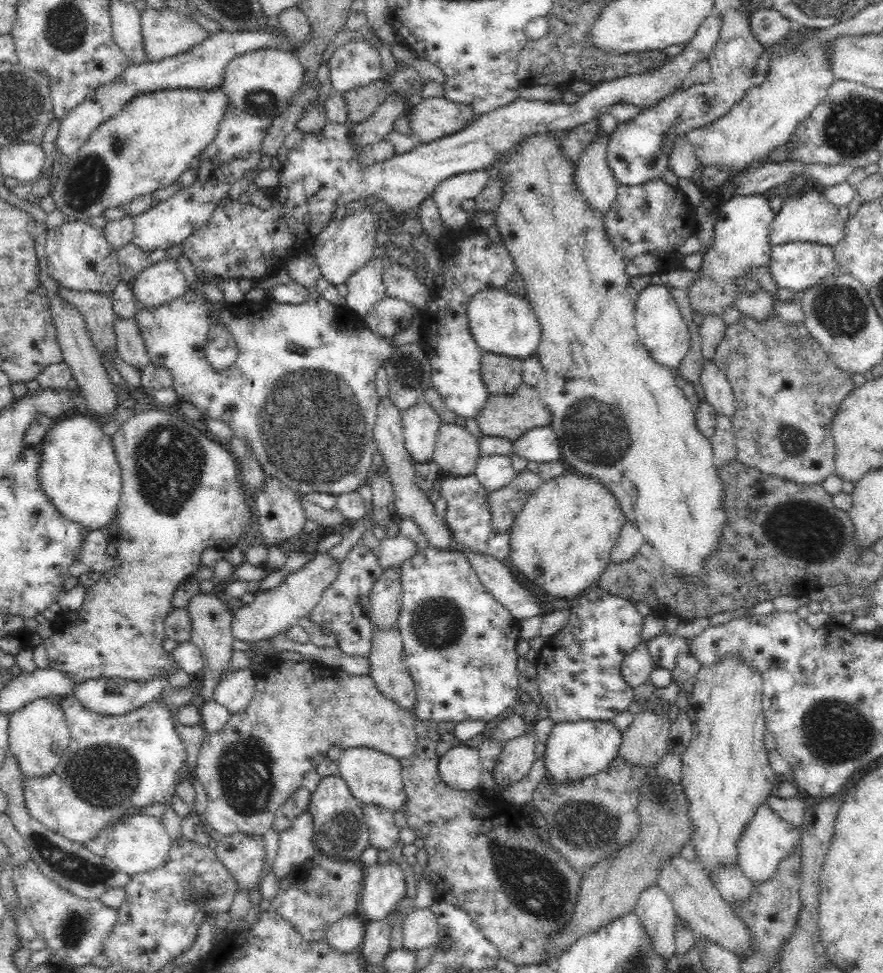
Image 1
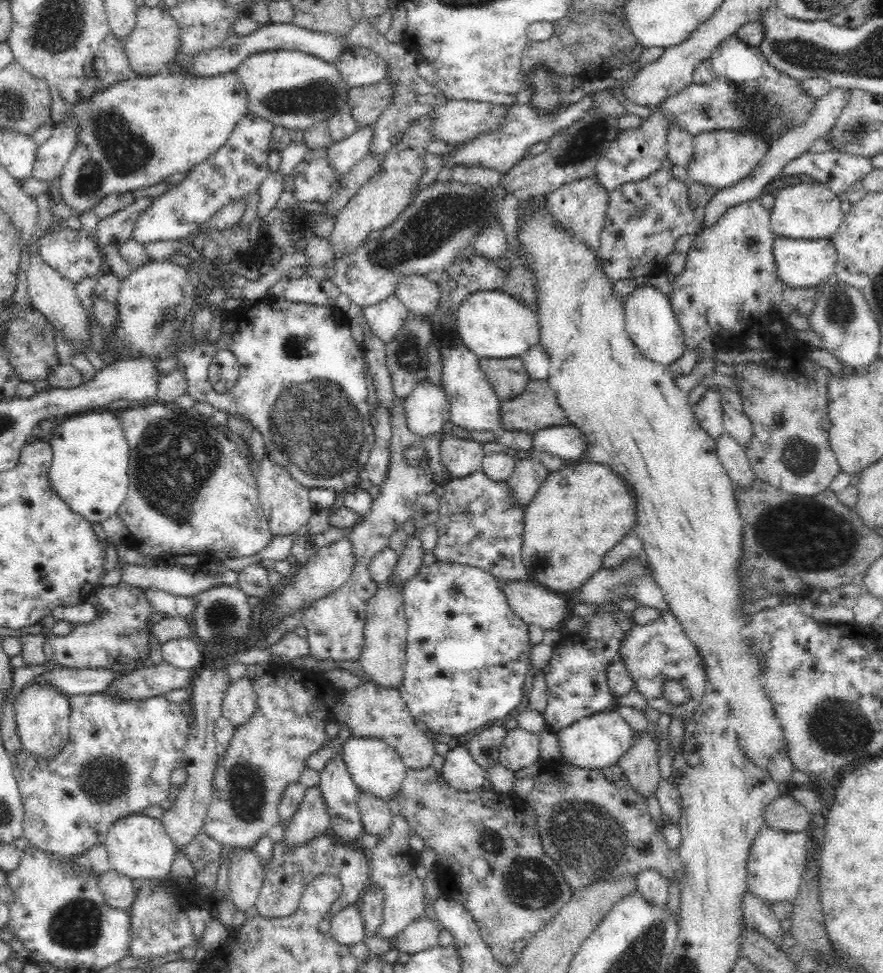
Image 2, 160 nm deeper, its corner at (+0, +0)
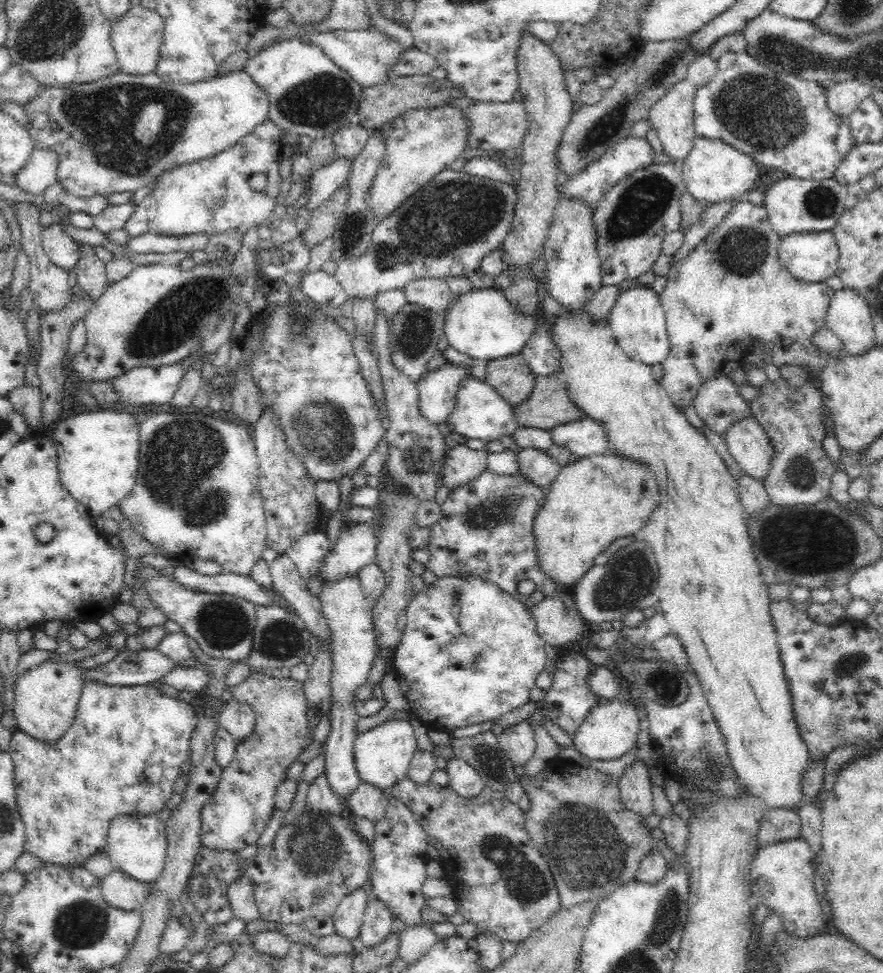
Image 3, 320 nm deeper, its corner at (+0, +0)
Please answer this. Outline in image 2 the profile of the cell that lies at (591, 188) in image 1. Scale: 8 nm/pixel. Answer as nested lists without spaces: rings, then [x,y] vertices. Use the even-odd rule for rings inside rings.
[[[596,175],[584,177],[571,183],[566,183],[545,197],[546,209],[553,222],[559,228],[564,228],[571,234],[580,235],[580,243],[584,243],[590,253],[599,258],[600,234],[605,224],[606,208],[608,208],[608,191],[596,181]]]

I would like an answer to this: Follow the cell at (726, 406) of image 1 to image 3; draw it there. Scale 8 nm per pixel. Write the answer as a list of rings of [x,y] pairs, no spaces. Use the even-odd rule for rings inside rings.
[[[754,417],[739,420],[729,426],[722,437],[742,473],[763,484],[775,450],[759,420]]]

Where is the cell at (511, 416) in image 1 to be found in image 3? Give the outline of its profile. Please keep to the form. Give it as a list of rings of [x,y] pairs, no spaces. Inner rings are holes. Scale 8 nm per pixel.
[[[556,371],[548,376],[537,377],[530,396],[524,402],[513,407],[520,427],[548,430],[561,424],[571,423],[585,416],[580,408],[569,399],[567,388],[560,375],[561,371]]]

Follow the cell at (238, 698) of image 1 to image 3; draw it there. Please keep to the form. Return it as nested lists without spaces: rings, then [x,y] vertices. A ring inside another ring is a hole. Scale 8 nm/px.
[[[232,699],[226,703],[219,714],[219,724],[224,727],[236,744],[243,743],[253,735],[256,716],[248,704],[239,704]]]

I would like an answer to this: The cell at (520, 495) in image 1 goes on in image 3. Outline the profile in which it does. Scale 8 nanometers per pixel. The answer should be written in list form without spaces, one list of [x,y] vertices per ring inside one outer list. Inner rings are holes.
[[[523,448],[517,451],[519,473],[529,478],[536,486],[548,488],[562,470],[547,451],[538,448]]]

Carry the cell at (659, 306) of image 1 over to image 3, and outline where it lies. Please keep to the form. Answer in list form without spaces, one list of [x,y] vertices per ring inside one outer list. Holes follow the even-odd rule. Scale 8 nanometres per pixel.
[[[636,286],[618,294],[615,299],[606,320],[618,347],[630,360],[646,365],[662,363],[670,352],[670,341],[659,295],[650,286]]]

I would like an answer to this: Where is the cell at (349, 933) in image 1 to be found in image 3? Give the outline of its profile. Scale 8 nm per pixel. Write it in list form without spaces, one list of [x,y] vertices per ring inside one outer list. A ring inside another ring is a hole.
[[[363,885],[344,896],[333,916],[337,934],[347,939],[359,936],[363,914],[371,895],[369,886]]]

